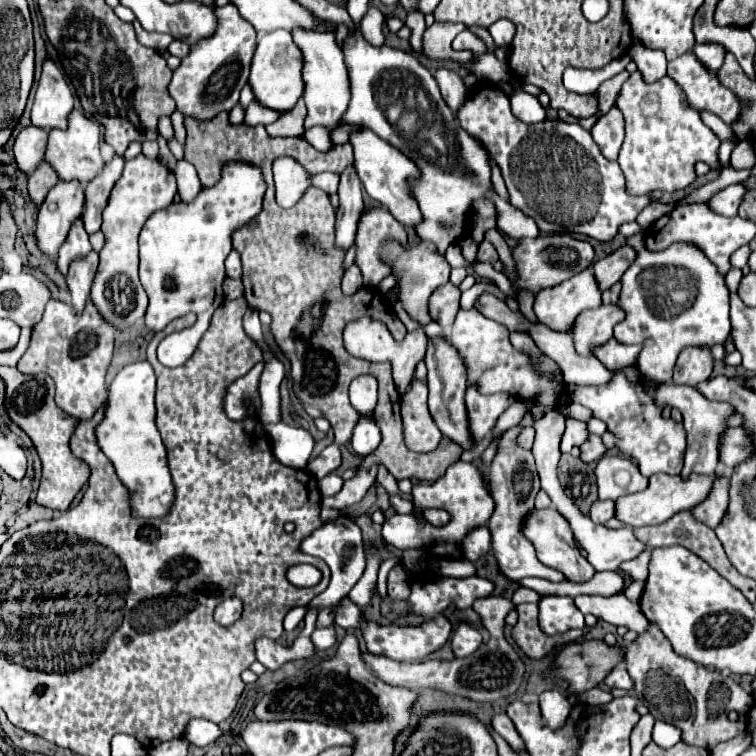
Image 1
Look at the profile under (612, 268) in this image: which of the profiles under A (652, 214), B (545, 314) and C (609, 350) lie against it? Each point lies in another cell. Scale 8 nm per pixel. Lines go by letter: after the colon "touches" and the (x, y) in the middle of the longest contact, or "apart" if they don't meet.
A: apart
B: touches (595, 280)
C: apart

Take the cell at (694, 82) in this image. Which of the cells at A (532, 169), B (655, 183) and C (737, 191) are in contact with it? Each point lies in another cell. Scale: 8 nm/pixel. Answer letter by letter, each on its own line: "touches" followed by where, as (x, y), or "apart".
A: apart
B: touches (683, 92)
C: apart

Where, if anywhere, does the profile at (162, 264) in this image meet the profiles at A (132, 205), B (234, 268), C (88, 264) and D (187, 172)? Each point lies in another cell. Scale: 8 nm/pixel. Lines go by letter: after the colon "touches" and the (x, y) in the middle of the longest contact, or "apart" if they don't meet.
A: touches (138, 257)
B: touches (224, 262)
C: apart
D: touches (194, 197)

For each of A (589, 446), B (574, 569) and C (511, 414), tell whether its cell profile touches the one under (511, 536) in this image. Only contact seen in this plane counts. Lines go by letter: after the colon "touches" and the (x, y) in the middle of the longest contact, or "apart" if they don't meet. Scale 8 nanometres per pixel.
A: apart
B: touches (535, 548)
C: touches (510, 427)

